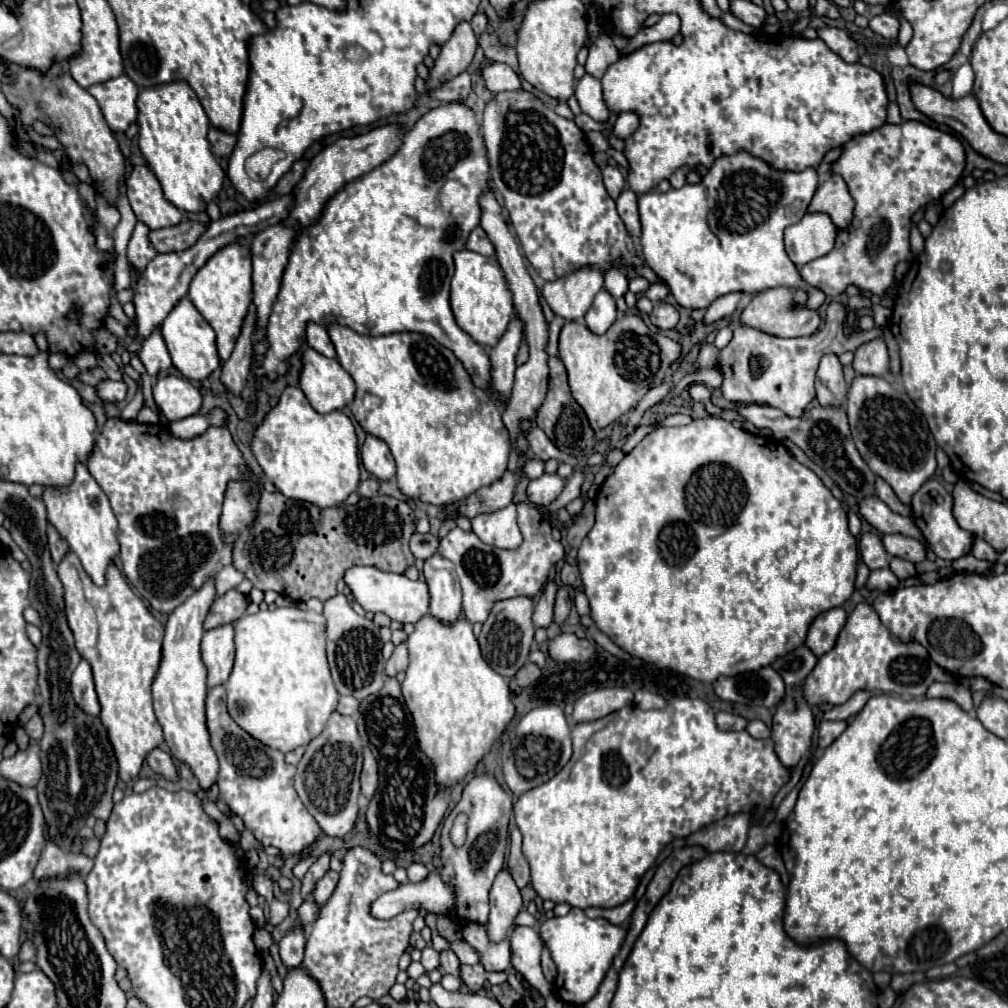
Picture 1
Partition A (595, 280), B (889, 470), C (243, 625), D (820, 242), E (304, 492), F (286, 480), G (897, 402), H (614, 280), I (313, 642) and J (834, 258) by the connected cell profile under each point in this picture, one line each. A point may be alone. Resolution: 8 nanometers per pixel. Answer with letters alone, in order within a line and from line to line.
A
B G
C I
D
E F
H
J

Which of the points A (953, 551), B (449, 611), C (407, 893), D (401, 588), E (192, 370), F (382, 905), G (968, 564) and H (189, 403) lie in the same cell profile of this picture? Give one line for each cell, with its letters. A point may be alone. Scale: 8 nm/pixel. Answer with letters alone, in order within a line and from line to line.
A
B
C F
D
E
G
H

